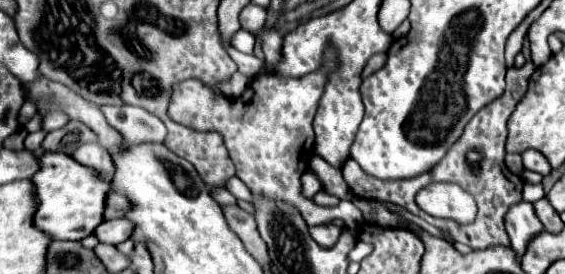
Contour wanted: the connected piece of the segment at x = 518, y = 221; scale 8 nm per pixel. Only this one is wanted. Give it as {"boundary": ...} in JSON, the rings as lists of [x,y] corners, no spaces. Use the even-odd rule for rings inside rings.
{"boundary":[[[530,202],[514,204],[506,214],[506,232],[510,236],[510,246],[518,252],[518,258],[524,256],[530,240],[538,236],[544,228]]]}

